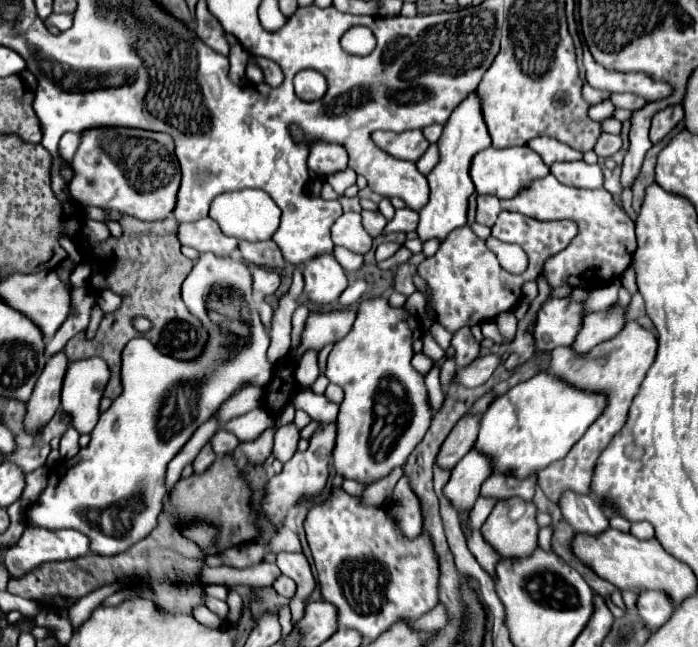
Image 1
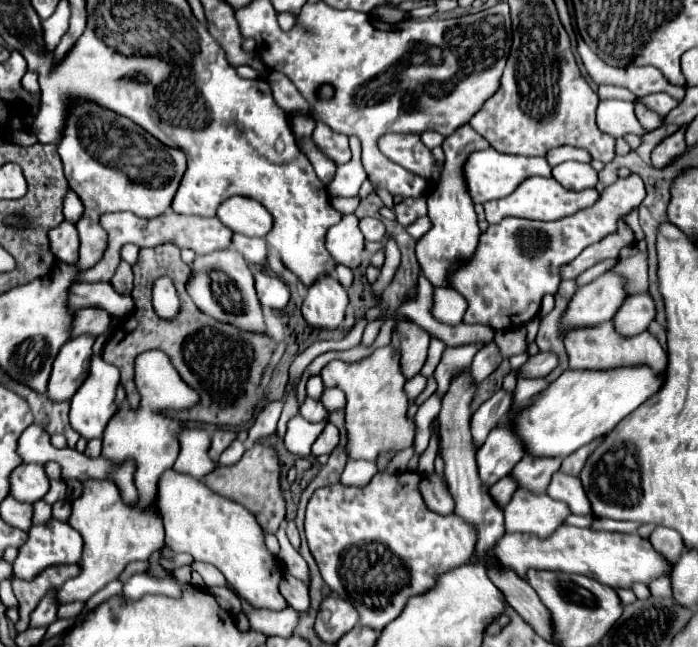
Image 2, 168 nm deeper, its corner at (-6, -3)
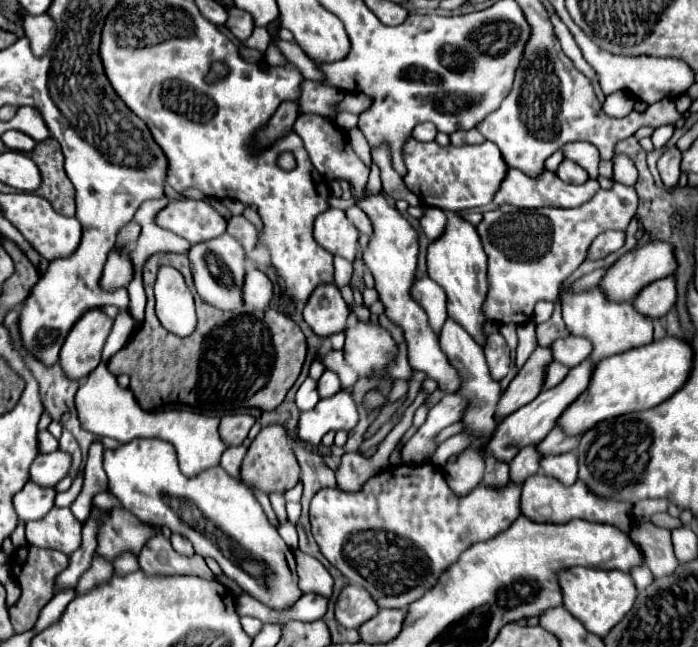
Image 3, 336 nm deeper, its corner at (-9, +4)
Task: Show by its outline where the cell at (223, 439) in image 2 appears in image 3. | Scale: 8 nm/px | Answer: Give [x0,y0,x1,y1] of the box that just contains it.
[219,412,257,446]

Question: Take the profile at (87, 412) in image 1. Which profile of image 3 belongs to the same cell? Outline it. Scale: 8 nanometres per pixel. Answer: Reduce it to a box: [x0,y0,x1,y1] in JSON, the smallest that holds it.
[75,362,227,476]

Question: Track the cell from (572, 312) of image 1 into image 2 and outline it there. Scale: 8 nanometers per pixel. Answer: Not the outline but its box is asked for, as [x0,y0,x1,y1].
[560,271,626,333]

